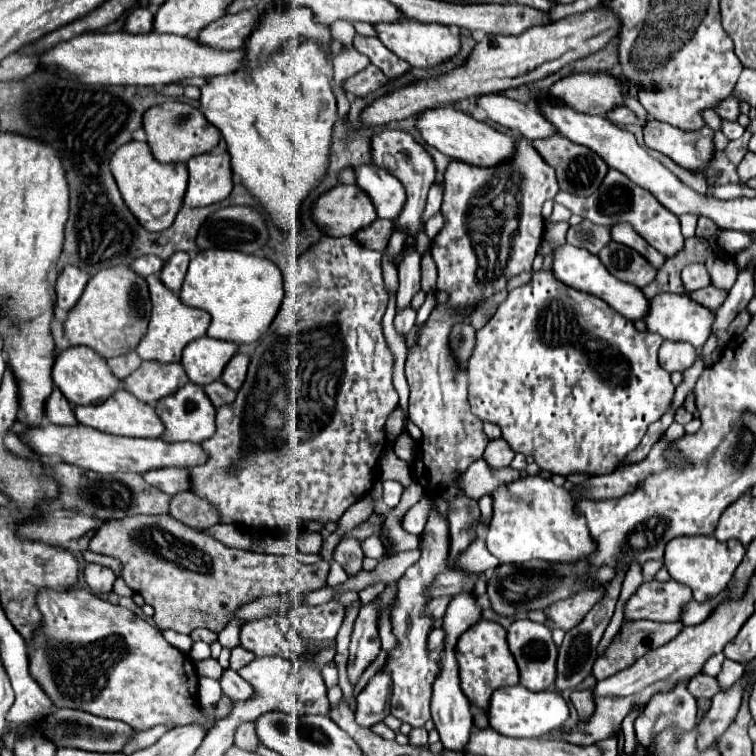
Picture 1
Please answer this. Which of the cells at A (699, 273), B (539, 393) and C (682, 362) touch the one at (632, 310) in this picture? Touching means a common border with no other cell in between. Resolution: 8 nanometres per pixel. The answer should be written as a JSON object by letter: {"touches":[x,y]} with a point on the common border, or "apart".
{"A":"apart","B":{"touches":[591,294]},"C":"apart"}

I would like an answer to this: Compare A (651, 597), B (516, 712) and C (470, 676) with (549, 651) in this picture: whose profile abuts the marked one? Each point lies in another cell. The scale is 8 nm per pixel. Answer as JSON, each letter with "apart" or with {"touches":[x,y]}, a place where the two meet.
{"A":"apart","B":{"touches":[534,690]},"C":{"touches":[512,656]}}

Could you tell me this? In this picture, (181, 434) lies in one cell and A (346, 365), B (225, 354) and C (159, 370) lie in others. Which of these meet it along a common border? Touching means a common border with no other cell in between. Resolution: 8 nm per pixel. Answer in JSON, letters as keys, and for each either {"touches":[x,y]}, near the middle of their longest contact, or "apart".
{"A":{"touches":[215,427]},"B":{"touches":[196,384]},"C":{"touches":[172,393]}}

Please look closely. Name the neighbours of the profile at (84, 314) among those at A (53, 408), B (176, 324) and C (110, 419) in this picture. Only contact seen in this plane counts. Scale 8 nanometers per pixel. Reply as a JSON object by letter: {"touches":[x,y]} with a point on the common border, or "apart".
{"A":"apart","B":{"touches":[150,313]},"C":"apart"}

